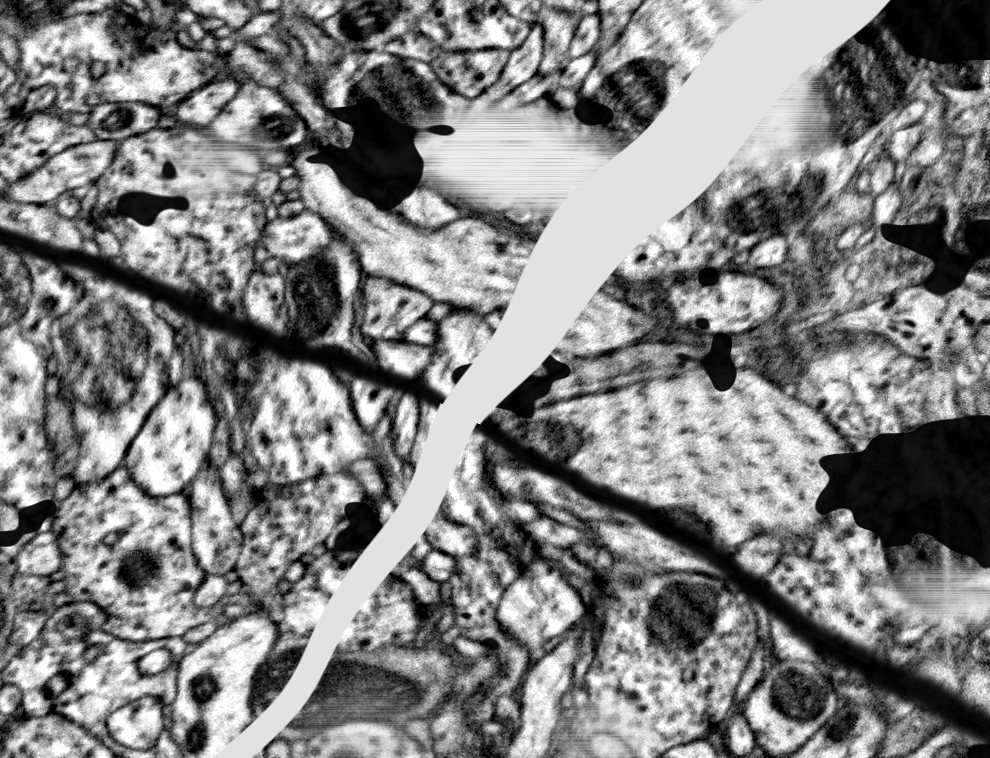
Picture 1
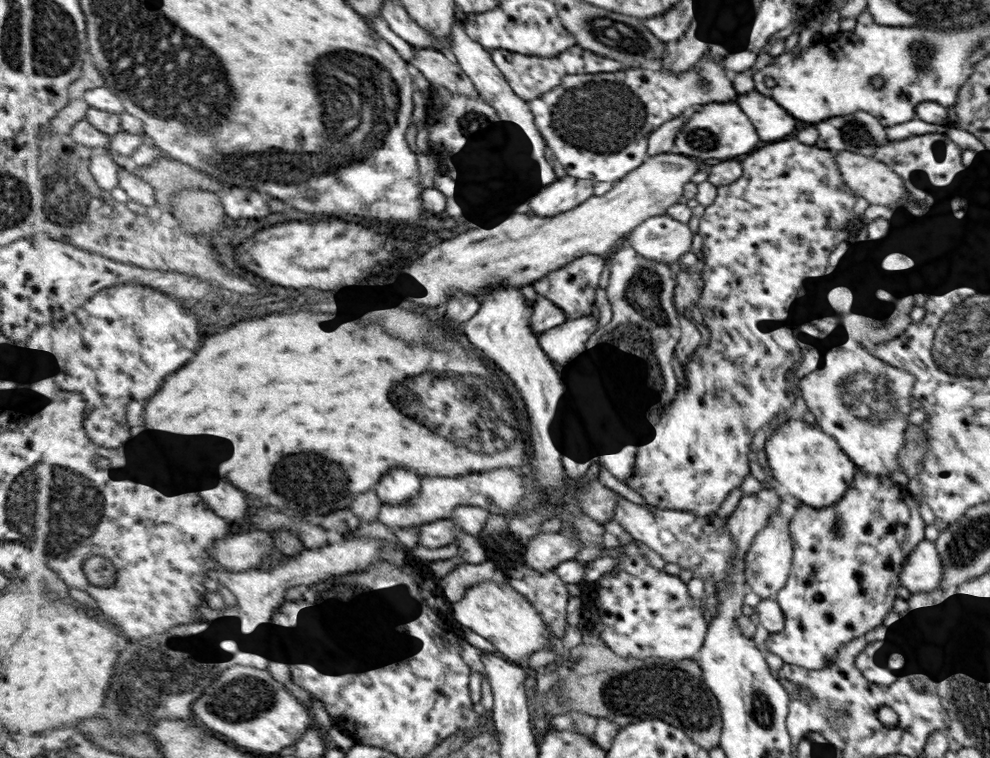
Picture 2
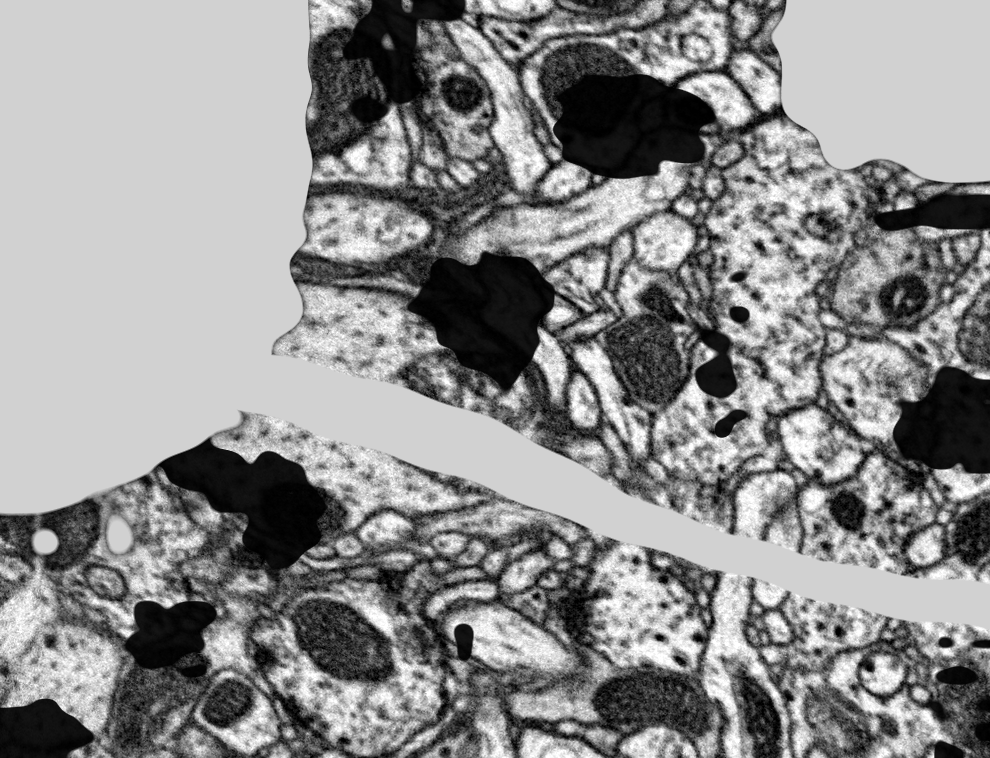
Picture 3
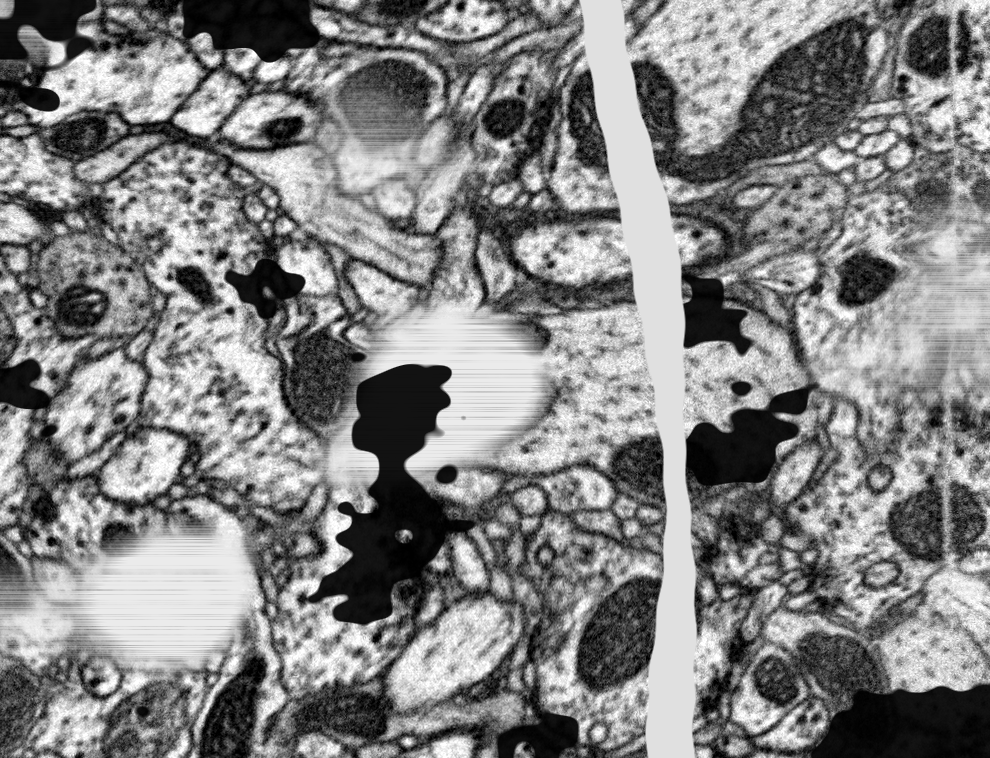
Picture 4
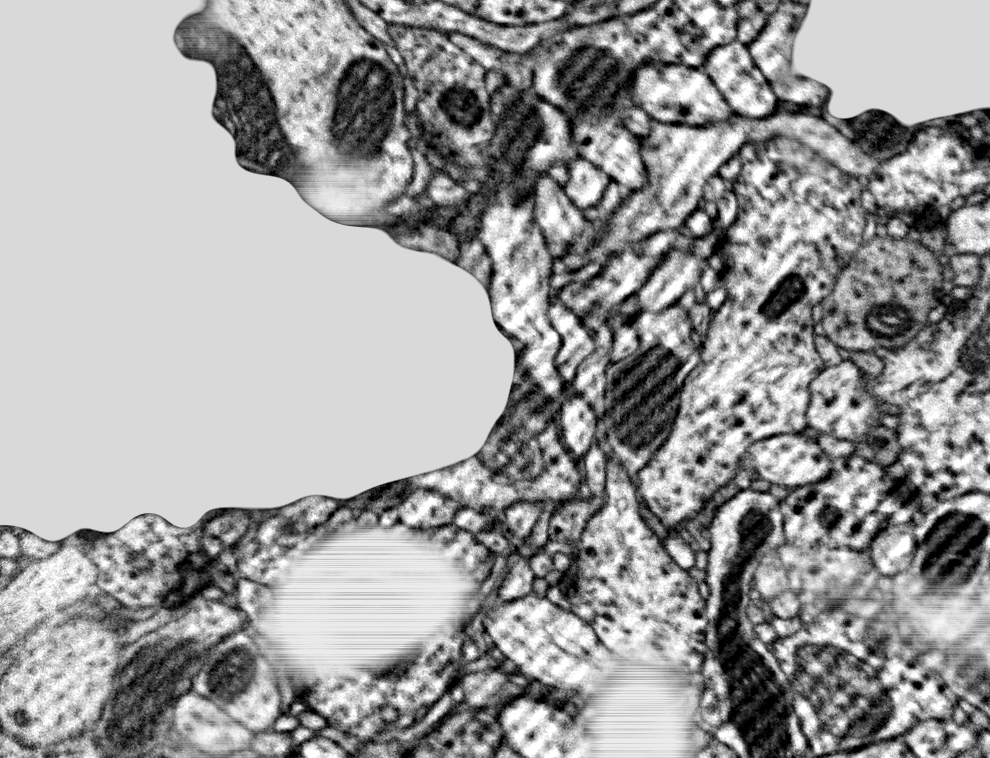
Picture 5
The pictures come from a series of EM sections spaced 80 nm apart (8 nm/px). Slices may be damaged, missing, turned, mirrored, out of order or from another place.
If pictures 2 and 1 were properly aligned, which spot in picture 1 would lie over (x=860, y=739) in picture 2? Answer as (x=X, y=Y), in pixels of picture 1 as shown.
(x=90, y=702)

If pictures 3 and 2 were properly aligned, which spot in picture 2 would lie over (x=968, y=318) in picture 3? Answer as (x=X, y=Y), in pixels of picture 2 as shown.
(x=940, y=339)

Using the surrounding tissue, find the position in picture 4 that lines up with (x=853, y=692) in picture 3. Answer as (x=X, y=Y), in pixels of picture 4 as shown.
(x=129, y=693)

